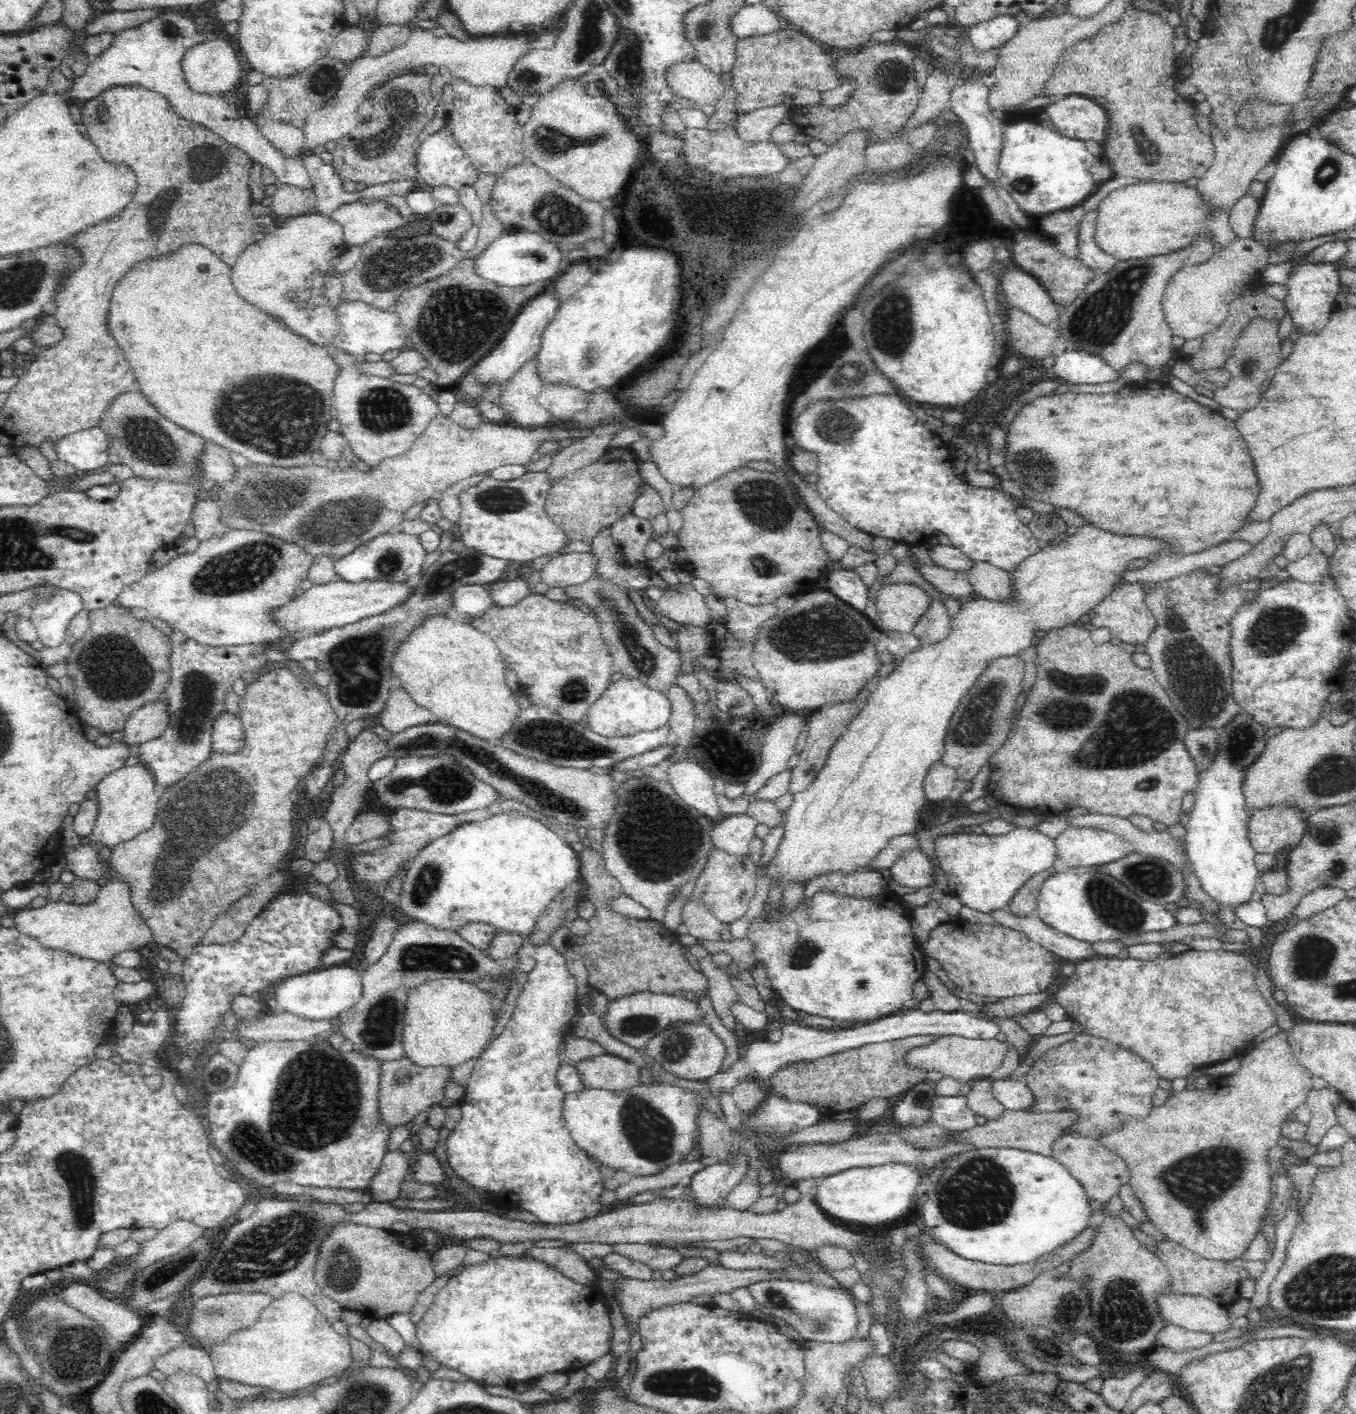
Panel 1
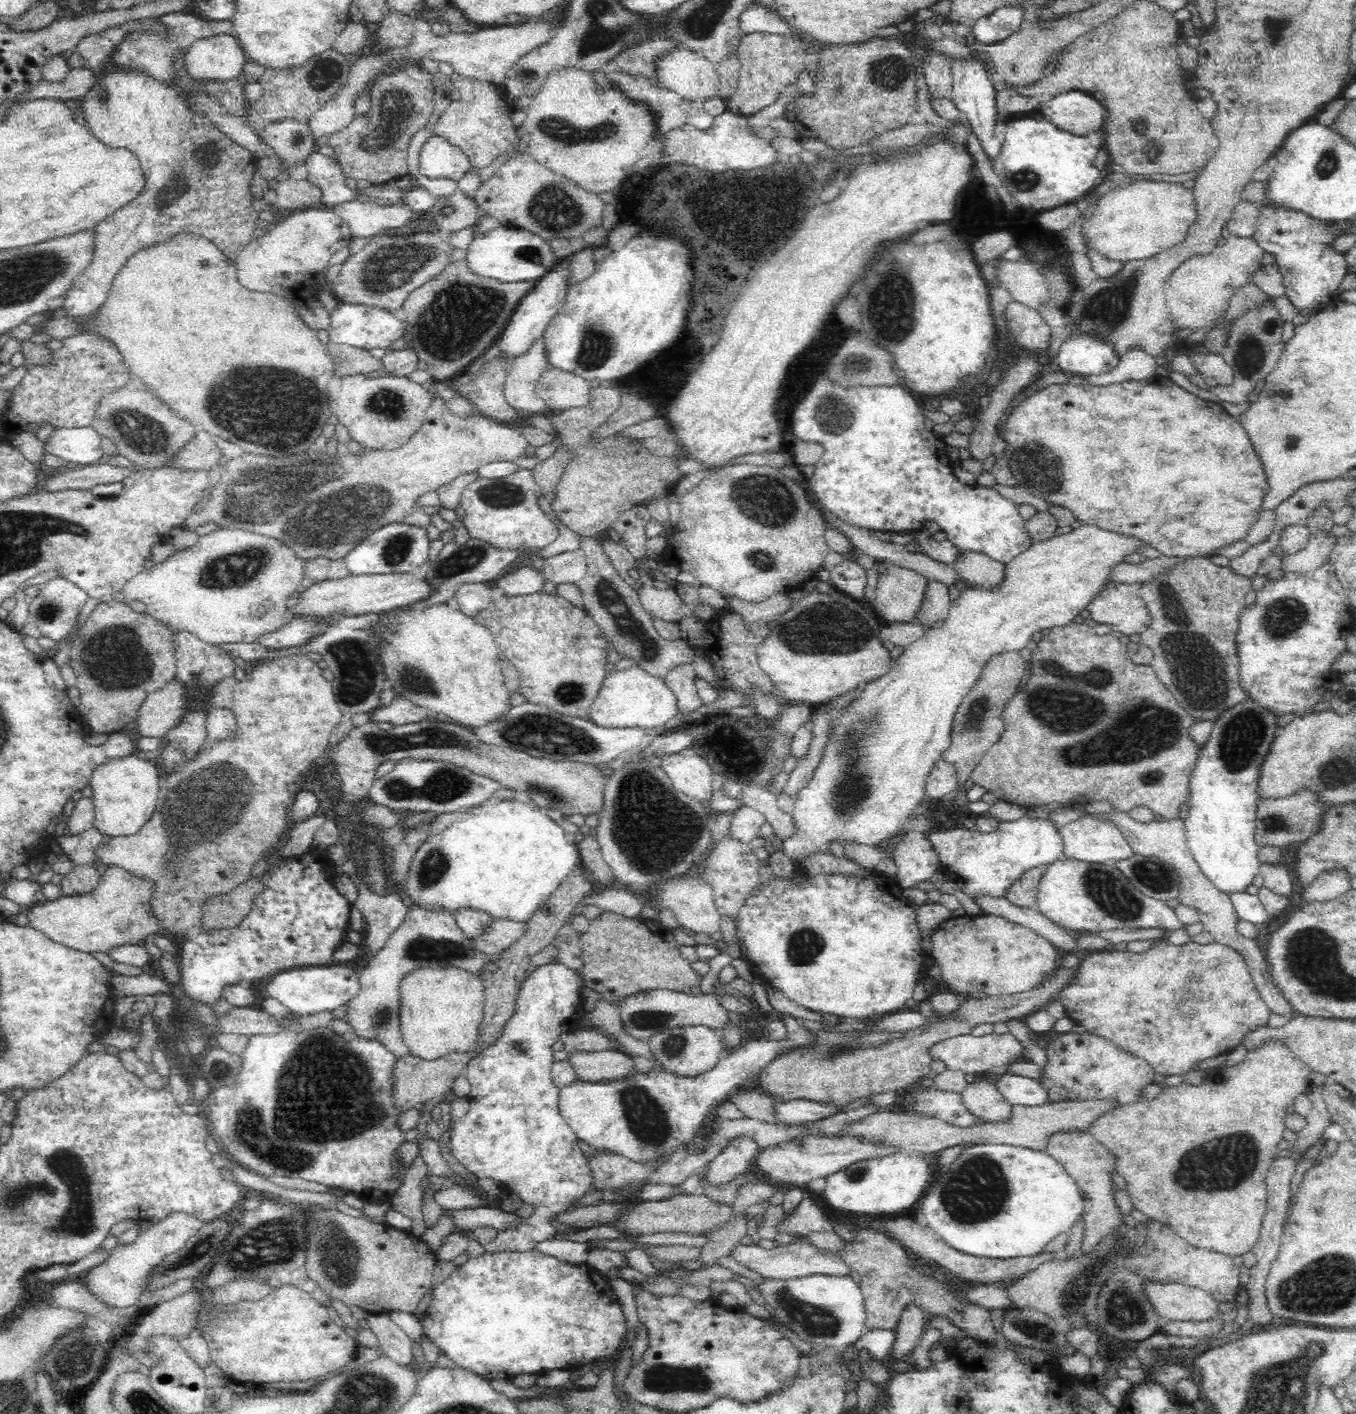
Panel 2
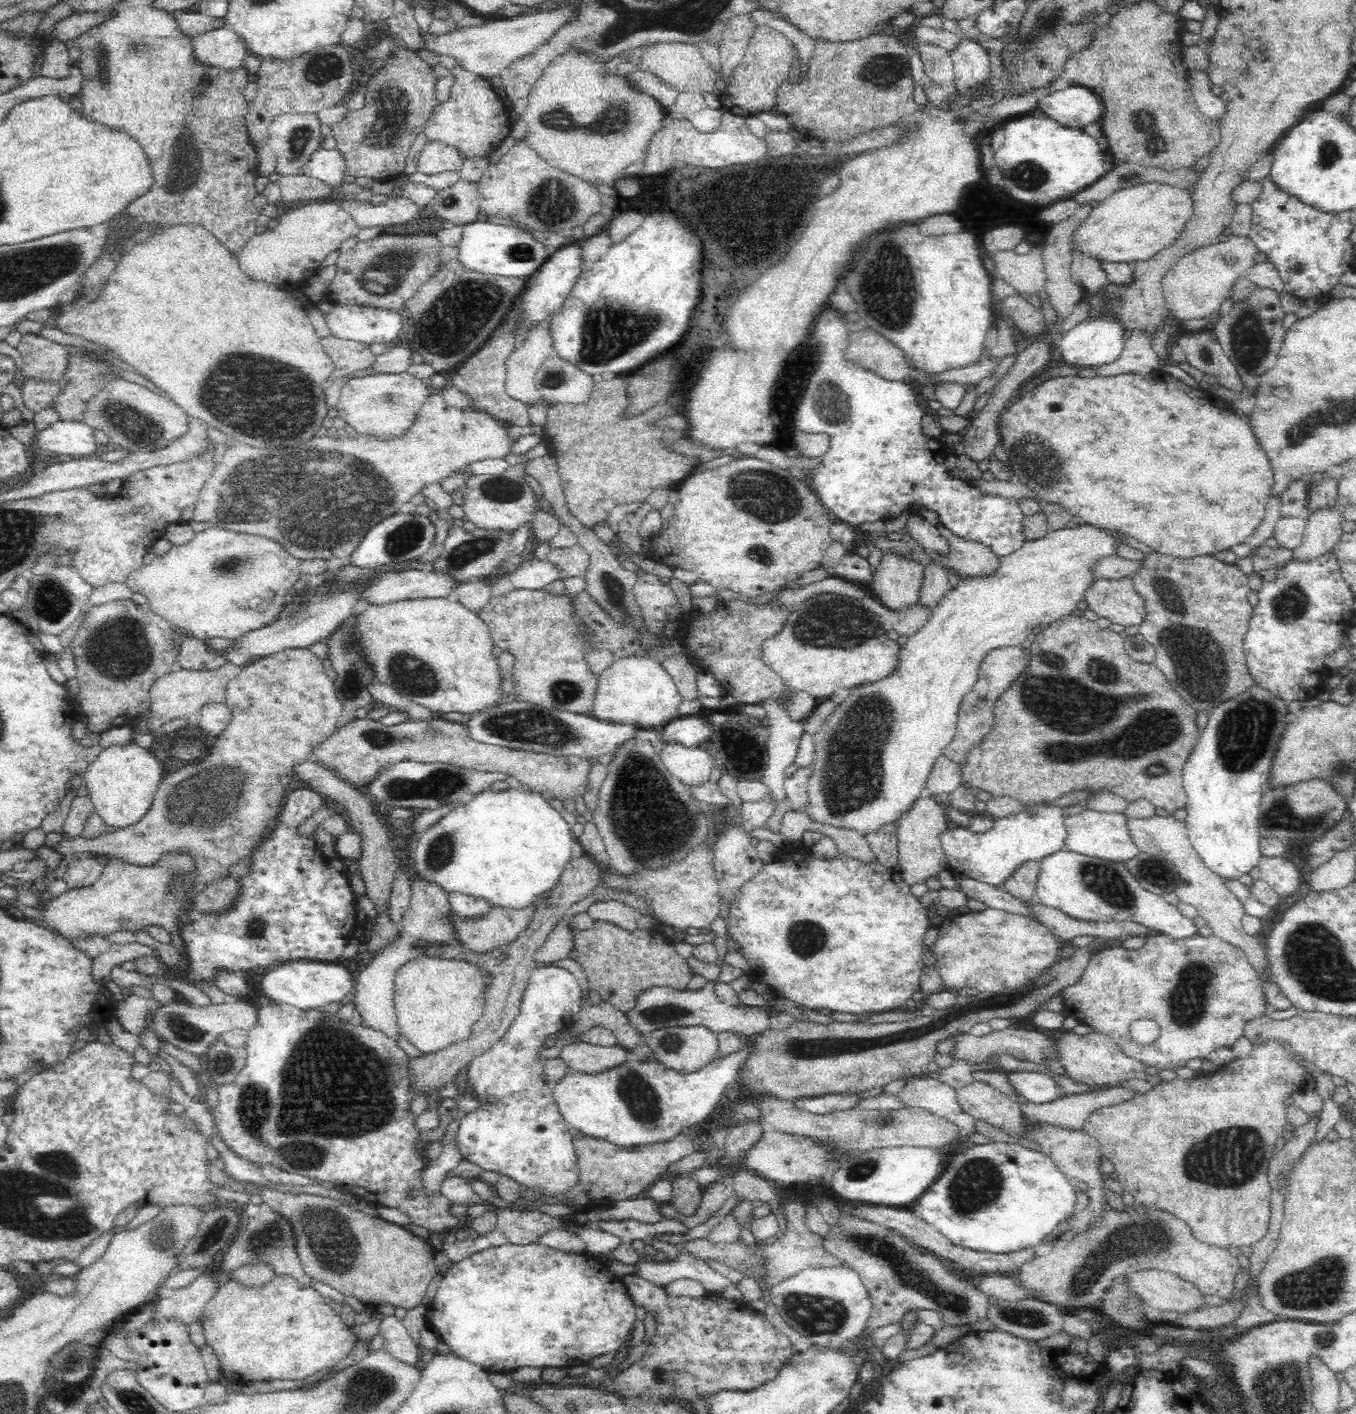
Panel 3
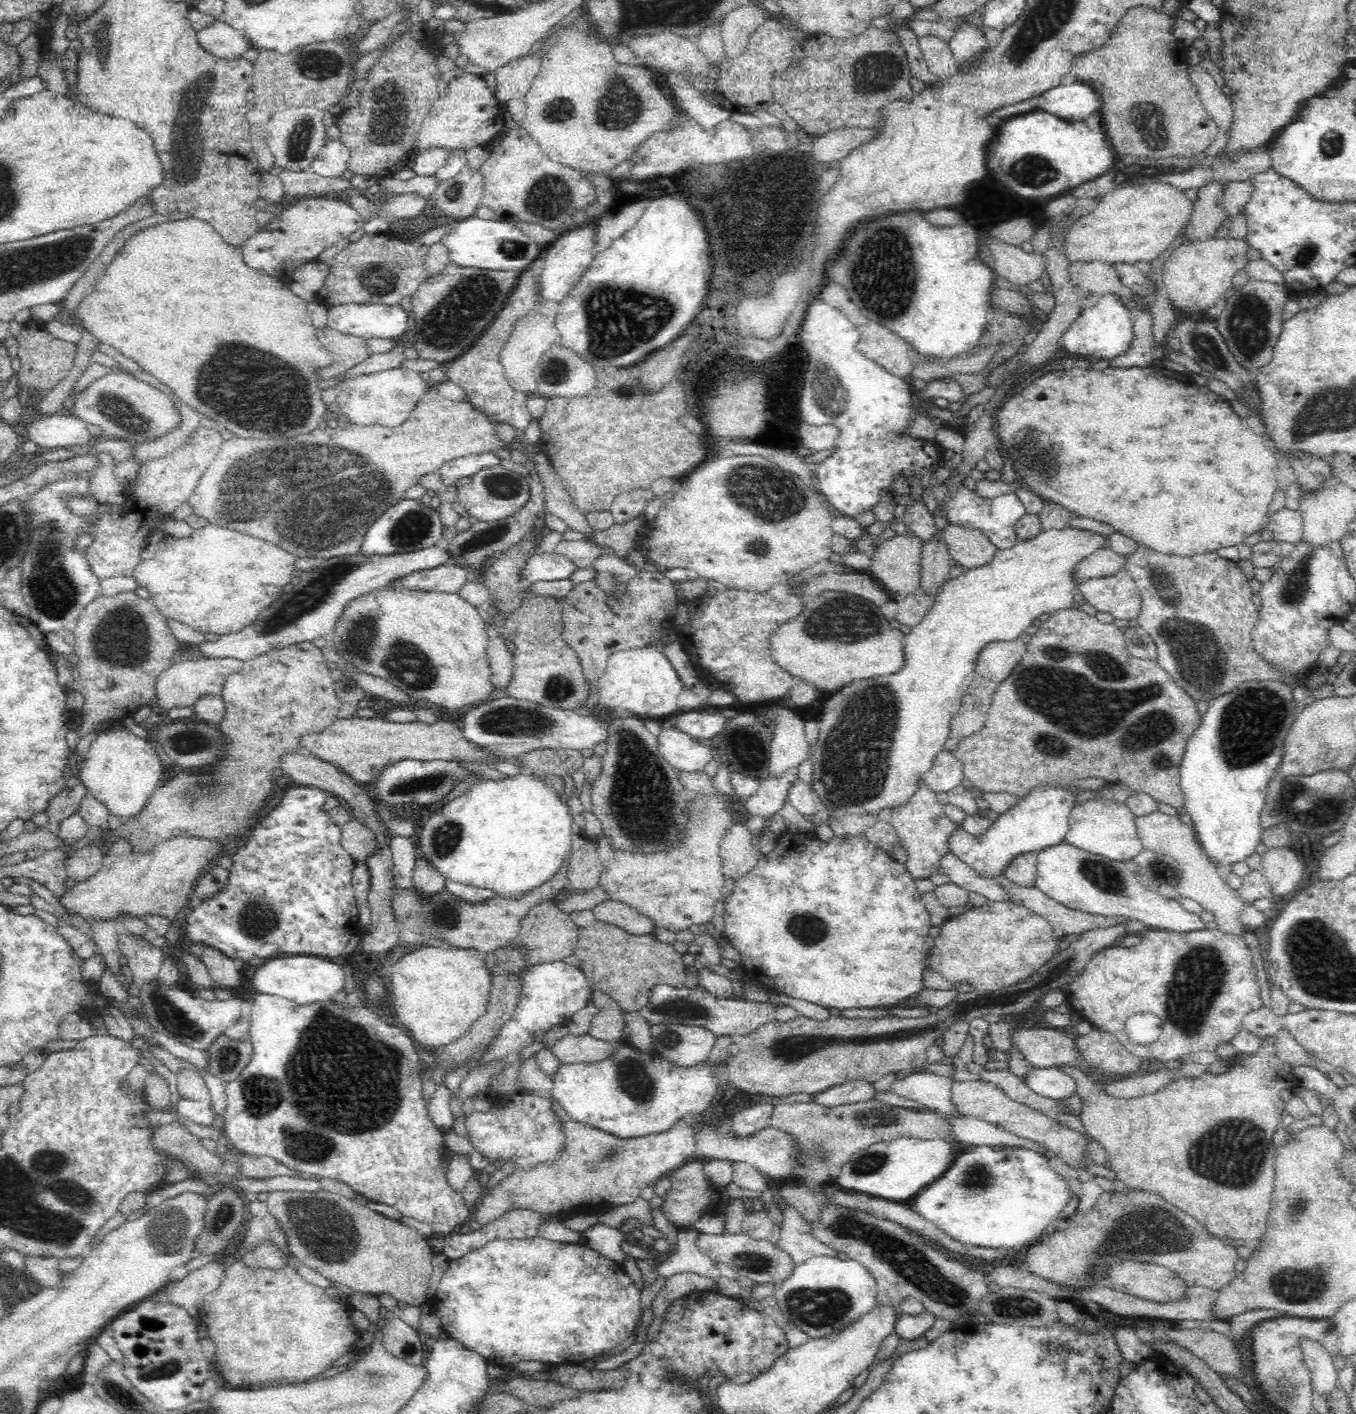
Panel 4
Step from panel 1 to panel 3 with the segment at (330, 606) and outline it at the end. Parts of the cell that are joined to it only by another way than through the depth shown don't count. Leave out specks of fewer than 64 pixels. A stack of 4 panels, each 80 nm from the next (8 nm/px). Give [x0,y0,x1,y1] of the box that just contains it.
[360,569,458,604]

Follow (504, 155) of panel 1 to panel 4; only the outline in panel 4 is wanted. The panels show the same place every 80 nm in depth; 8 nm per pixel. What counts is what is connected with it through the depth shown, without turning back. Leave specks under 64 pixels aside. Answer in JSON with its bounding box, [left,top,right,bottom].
[413,72,504,154]

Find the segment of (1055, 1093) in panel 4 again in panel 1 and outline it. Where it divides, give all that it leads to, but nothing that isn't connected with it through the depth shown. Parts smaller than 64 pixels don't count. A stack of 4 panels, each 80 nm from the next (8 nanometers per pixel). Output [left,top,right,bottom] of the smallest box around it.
[992,1073,1038,1110]

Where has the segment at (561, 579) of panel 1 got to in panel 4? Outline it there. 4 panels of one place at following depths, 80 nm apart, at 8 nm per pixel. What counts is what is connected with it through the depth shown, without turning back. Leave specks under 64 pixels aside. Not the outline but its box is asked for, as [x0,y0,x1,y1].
[554,539,614,569]

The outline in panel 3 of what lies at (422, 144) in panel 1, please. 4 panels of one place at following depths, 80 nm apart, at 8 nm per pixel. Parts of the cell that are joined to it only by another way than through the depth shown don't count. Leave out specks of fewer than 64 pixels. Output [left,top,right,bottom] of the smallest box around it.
[417,142,465,174]

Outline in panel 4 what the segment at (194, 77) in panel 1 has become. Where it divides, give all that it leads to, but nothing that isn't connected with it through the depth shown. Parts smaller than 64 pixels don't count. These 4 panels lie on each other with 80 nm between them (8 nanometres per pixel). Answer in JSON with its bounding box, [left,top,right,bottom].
[197,19,251,59]

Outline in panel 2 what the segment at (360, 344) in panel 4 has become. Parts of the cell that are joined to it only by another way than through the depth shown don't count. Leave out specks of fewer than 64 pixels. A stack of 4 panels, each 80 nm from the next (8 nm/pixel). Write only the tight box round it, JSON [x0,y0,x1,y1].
[325,341,382,380]

